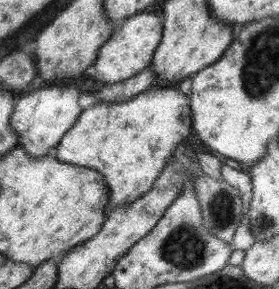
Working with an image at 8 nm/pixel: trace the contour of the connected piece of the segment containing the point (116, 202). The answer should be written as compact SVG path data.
M150 87L146 91L121 102L96 102L82 110L74 125L65 133L62 140L47 154L58 161L95 169L102 174L108 189L109 201L106 209L133 202L152 189L155 181L174 154L176 146L185 143L192 131L192 112L189 96L173 87Z

